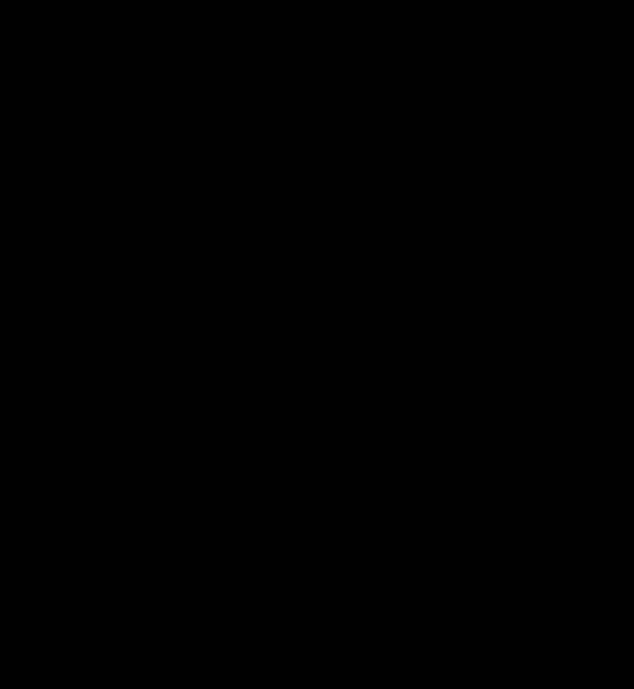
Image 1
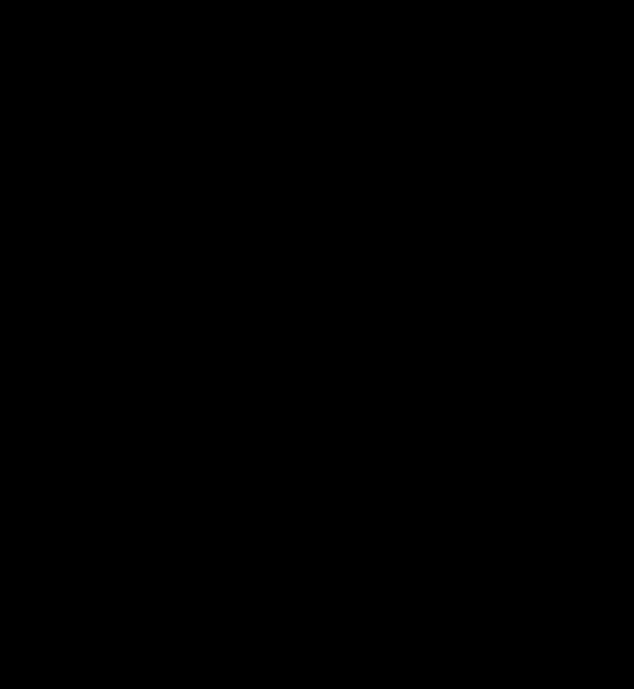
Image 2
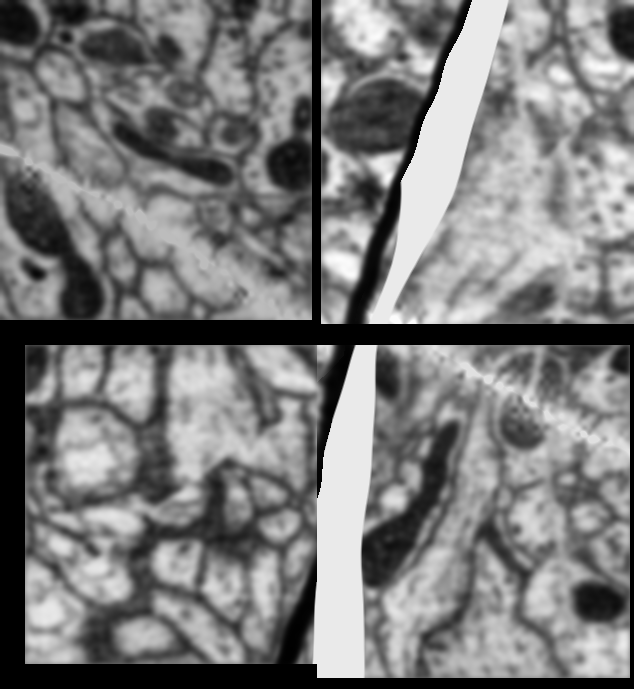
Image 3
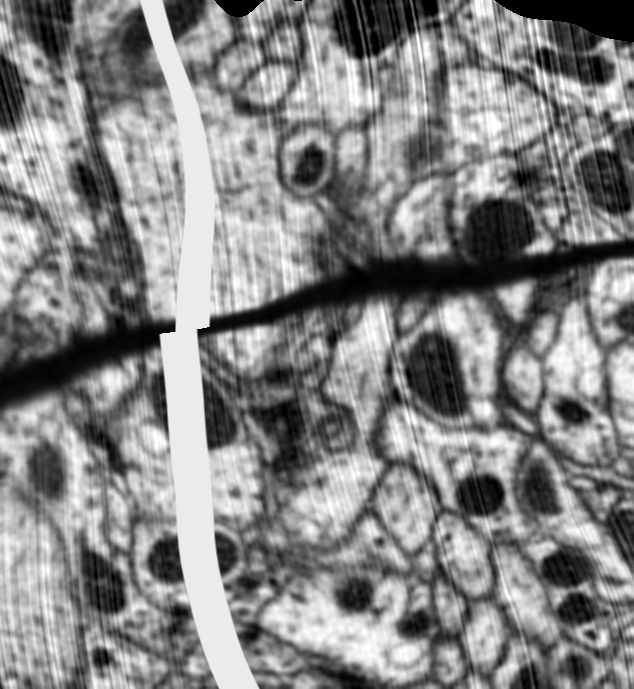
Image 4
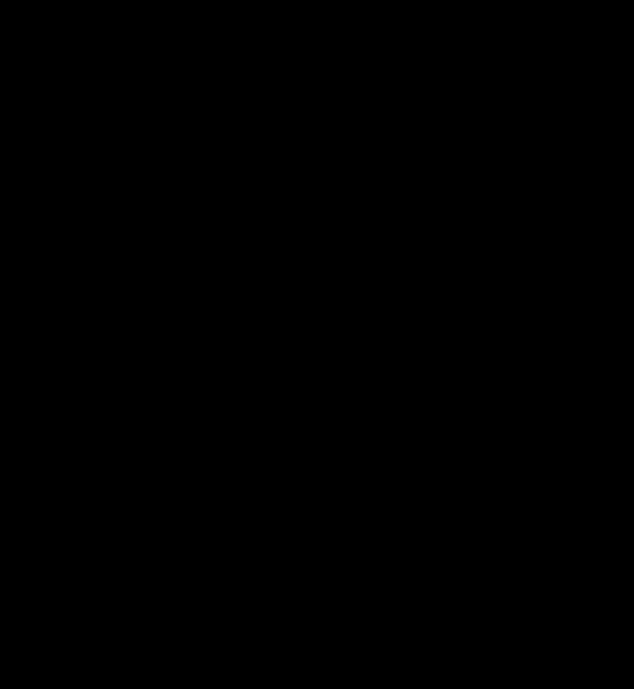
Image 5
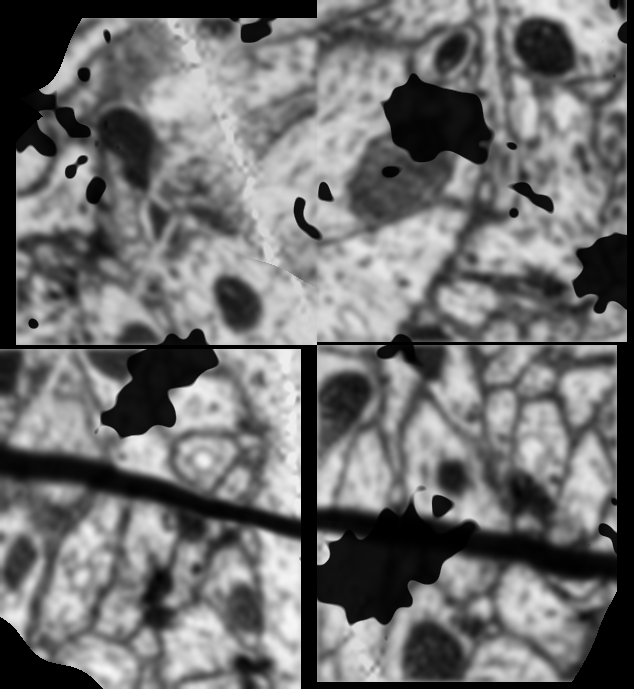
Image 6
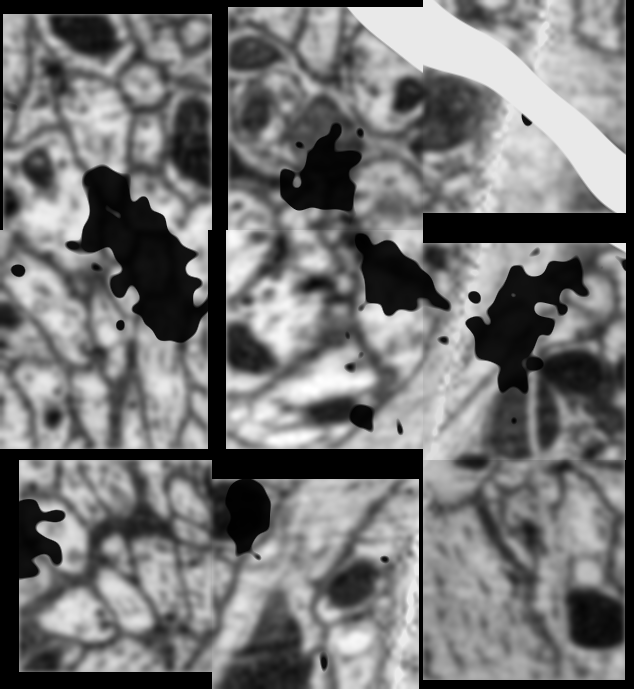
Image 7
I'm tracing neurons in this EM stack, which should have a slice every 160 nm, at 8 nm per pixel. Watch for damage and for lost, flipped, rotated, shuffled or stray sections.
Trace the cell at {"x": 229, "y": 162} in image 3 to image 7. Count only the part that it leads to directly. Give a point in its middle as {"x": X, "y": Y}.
{"x": 191, "y": 159}

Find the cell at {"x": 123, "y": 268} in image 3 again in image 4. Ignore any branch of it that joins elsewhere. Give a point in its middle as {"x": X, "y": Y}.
{"x": 483, "y": 634}

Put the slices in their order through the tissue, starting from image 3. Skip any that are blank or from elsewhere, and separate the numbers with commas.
3, 7, 4, 6

